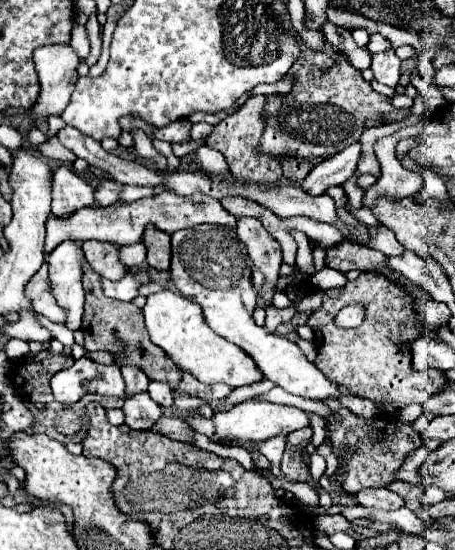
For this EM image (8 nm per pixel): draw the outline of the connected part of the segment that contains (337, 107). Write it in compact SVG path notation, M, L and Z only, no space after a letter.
M296 32L296 44L300 46L300 54L288 72L292 76L292 90L288 94L266 96L266 126L258 150L272 158L330 158L352 142L358 142L366 130L366 122L390 112L390 100L374 92L360 70L350 64L348 56L330 42L324 42L322 50L312 50Z

